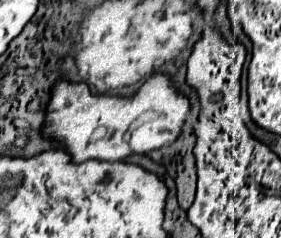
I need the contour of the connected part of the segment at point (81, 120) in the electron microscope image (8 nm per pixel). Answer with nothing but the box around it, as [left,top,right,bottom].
[42,74,188,162]

